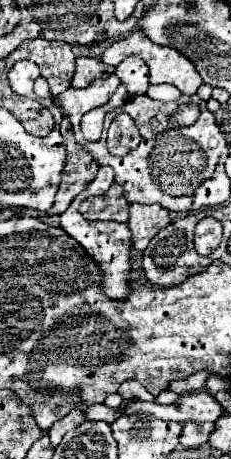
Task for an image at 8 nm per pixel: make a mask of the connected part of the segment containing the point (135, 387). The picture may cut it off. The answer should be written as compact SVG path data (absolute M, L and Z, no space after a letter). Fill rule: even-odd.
M131 379L131 381L125 381L121 387L119 387L119 395L123 397L123 401L129 401L129 399L139 399L139 401L155 401L155 397L137 381L137 379Z

